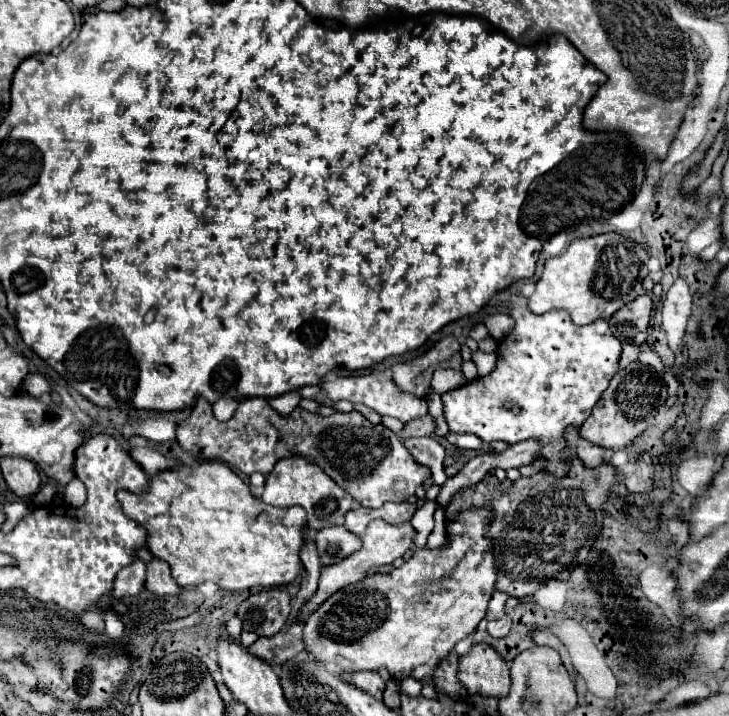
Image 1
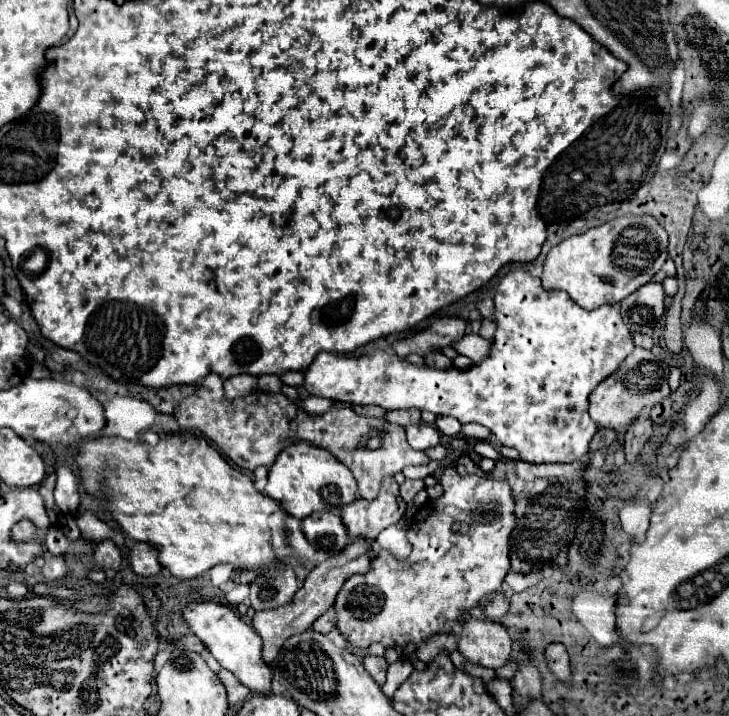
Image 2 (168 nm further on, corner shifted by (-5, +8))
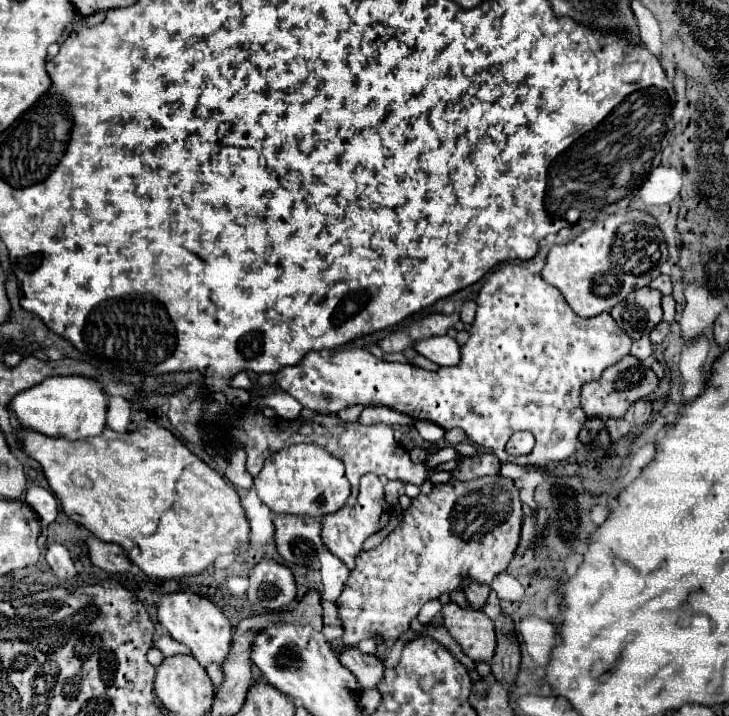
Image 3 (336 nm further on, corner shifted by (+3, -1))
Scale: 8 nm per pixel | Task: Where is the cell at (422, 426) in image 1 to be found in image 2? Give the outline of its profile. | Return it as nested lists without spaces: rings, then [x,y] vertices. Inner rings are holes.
[[[388,410],[384,416],[388,422],[408,426],[408,424],[418,424],[420,422],[420,410]]]

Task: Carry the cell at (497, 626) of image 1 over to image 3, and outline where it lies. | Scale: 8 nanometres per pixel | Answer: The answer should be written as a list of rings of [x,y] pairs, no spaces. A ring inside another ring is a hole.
[[[464,581],[464,593],[466,593],[466,599],[472,605],[472,609],[484,611],[484,605],[486,605],[486,599],[488,599],[488,593],[490,593],[488,585],[478,585],[474,581]]]

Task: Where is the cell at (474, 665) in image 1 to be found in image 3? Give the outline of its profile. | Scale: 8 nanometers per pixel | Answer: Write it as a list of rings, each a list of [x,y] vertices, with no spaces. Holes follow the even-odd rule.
[[[448,603],[442,615],[448,633],[472,661],[490,661],[494,657],[494,623],[482,611],[460,609],[456,603]]]

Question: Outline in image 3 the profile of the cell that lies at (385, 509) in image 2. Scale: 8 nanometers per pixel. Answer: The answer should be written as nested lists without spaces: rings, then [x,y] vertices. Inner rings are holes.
[[[366,473],[360,479],[358,503],[352,509],[342,507],[336,513],[328,513],[322,519],[322,541],[324,541],[324,545],[328,547],[330,553],[340,557],[350,569],[352,569],[358,553],[362,551],[364,541],[370,535],[378,533],[382,529],[382,525],[384,525],[384,517],[382,517],[384,515],[384,507],[382,507],[382,503],[386,503],[386,499],[384,499],[384,485],[380,483],[380,479],[374,473]]]

